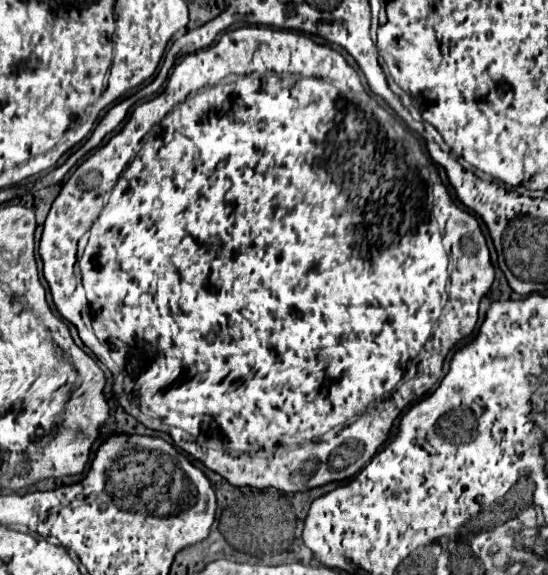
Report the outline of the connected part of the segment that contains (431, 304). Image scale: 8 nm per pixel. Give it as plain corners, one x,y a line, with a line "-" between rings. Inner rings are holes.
251,25
226,31
220,41
208,49
188,55
172,71
164,91
150,101
138,103
122,131
112,135
104,147
92,151
88,159
76,167
54,199
40,239
44,279
50,285
54,305
66,321
78,327
80,337
88,337
88,347
112,371
112,391
124,411
146,427
168,433
180,449
238,487
250,485
264,489
270,485
282,491
306,491
358,475
386,441
394,419
412,401
424,397
424,393
430,391
440,379
442,363
452,345
474,331
478,321
478,303
494,281
494,267
480,225
470,213
458,209
449,191
448,197
440,201
446,223
443,235
440,235
438,221
432,215
432,189
436,185
434,181
438,181
436,167
420,155
420,147
414,137
417,134
404,127
404,119
382,97
370,91
366,75
358,63
352,61
353,57
347,51
344,53
345,56
343,51
328,43
316,43
311,36
291,29
-
324,111
330,113
332,123
316,121
316,117
322,117
-
86,231
90,231
90,241
80,259
80,269
92,313
92,329
96,331
92,331
92,339
88,331
84,331
86,321
82,319
82,287
74,273
78,239
-
422,347
430,349
426,353
428,359
416,361

